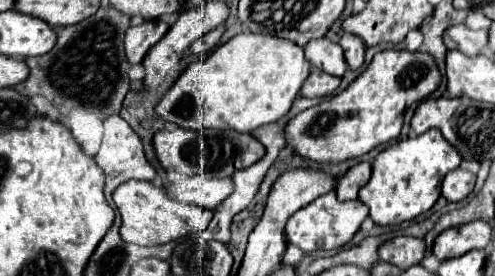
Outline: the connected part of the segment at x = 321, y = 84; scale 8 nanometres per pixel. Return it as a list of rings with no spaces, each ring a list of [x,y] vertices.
[[[311,69],[309,77],[305,79],[305,85],[301,87],[303,97],[327,97],[339,87],[341,79],[333,77],[321,69]]]

